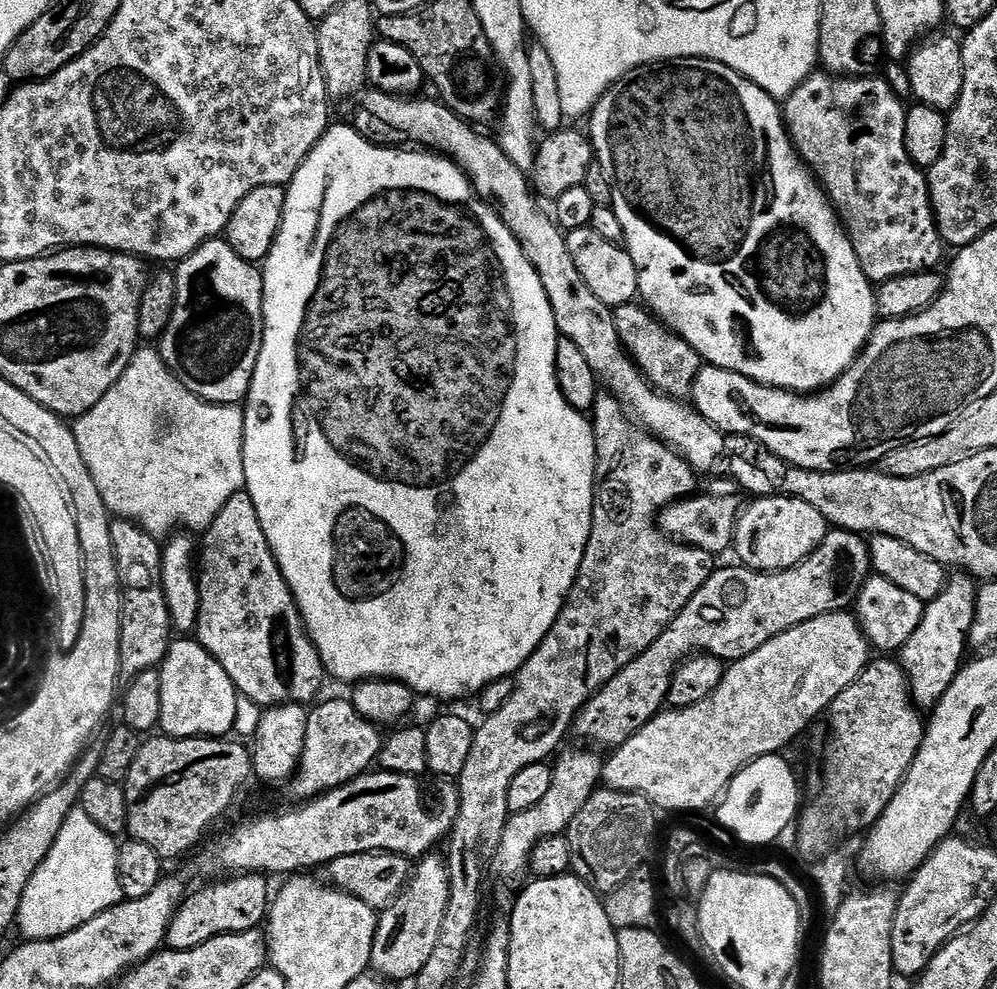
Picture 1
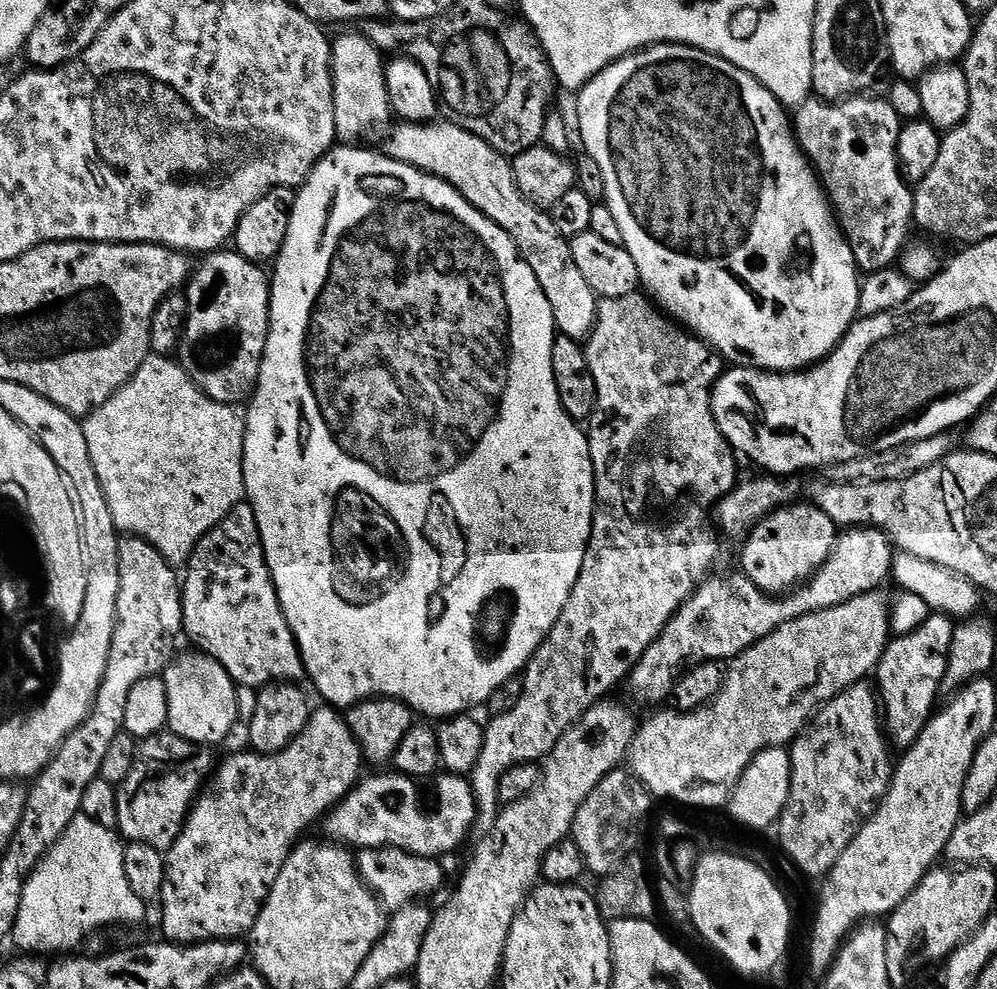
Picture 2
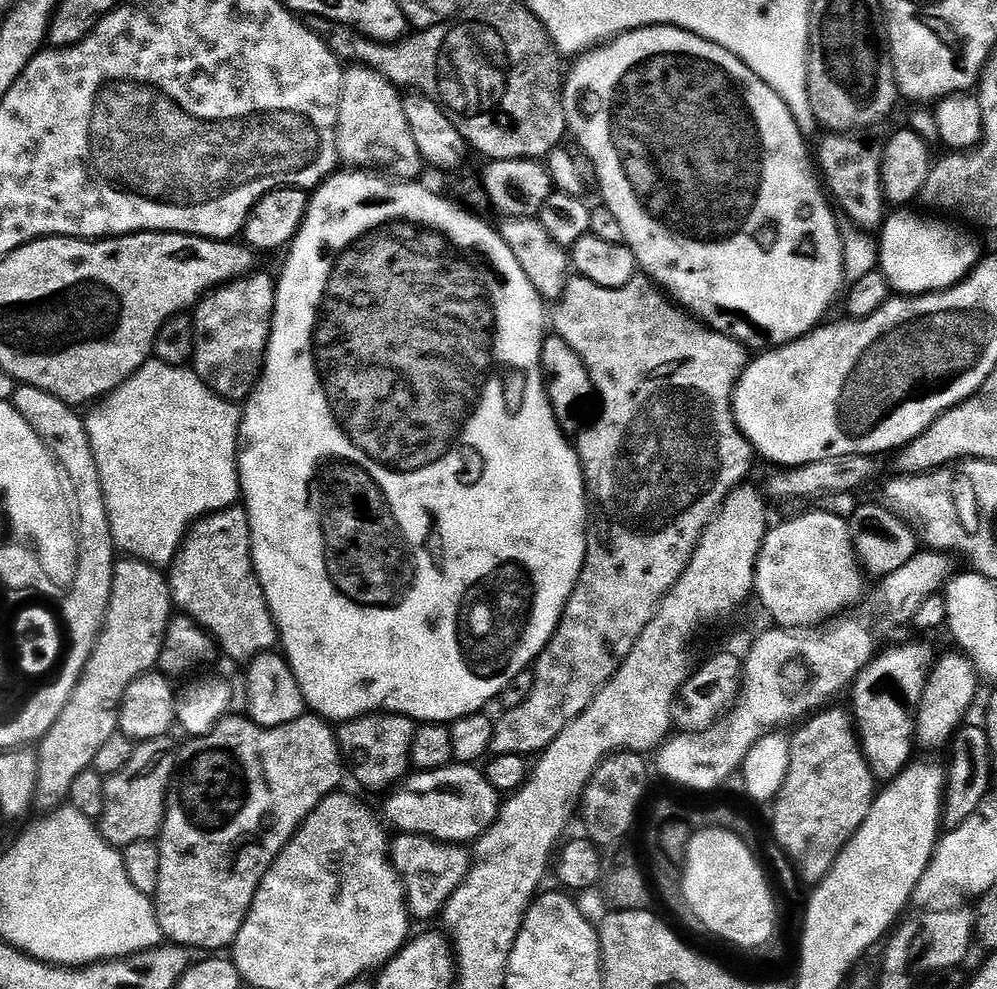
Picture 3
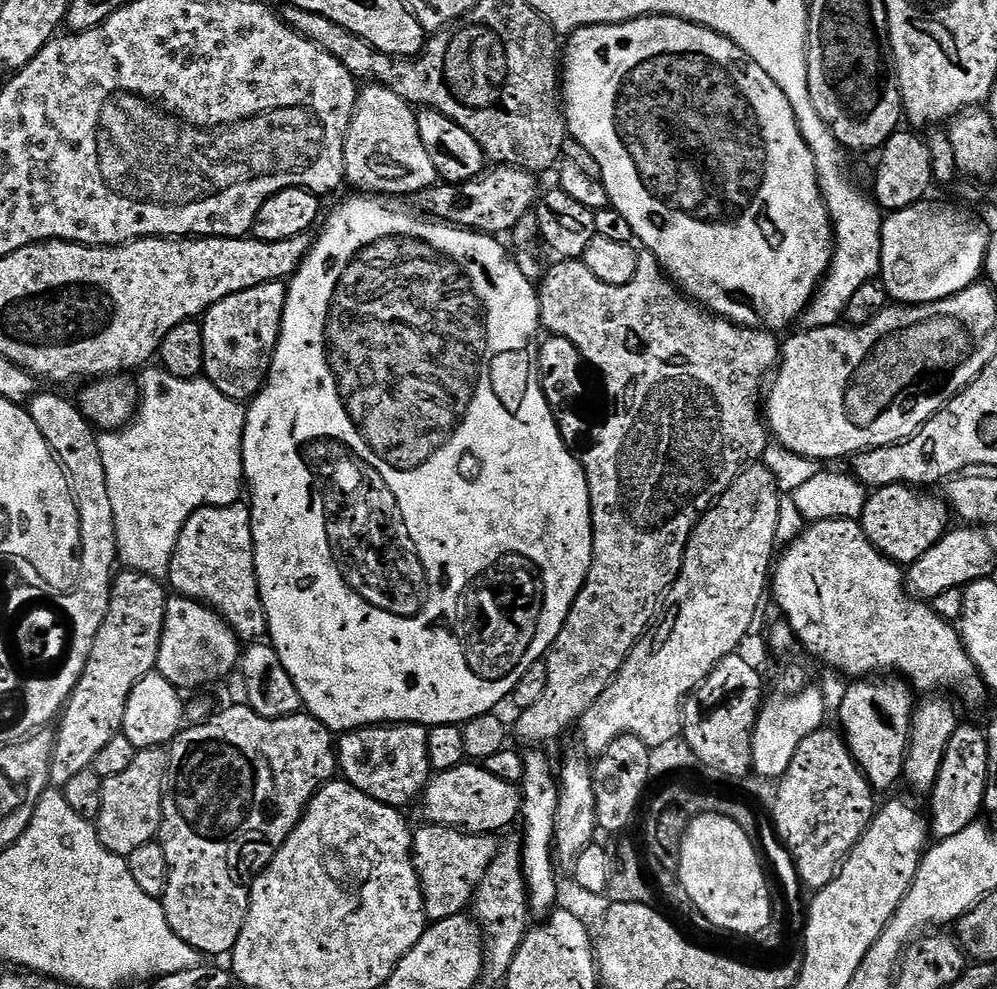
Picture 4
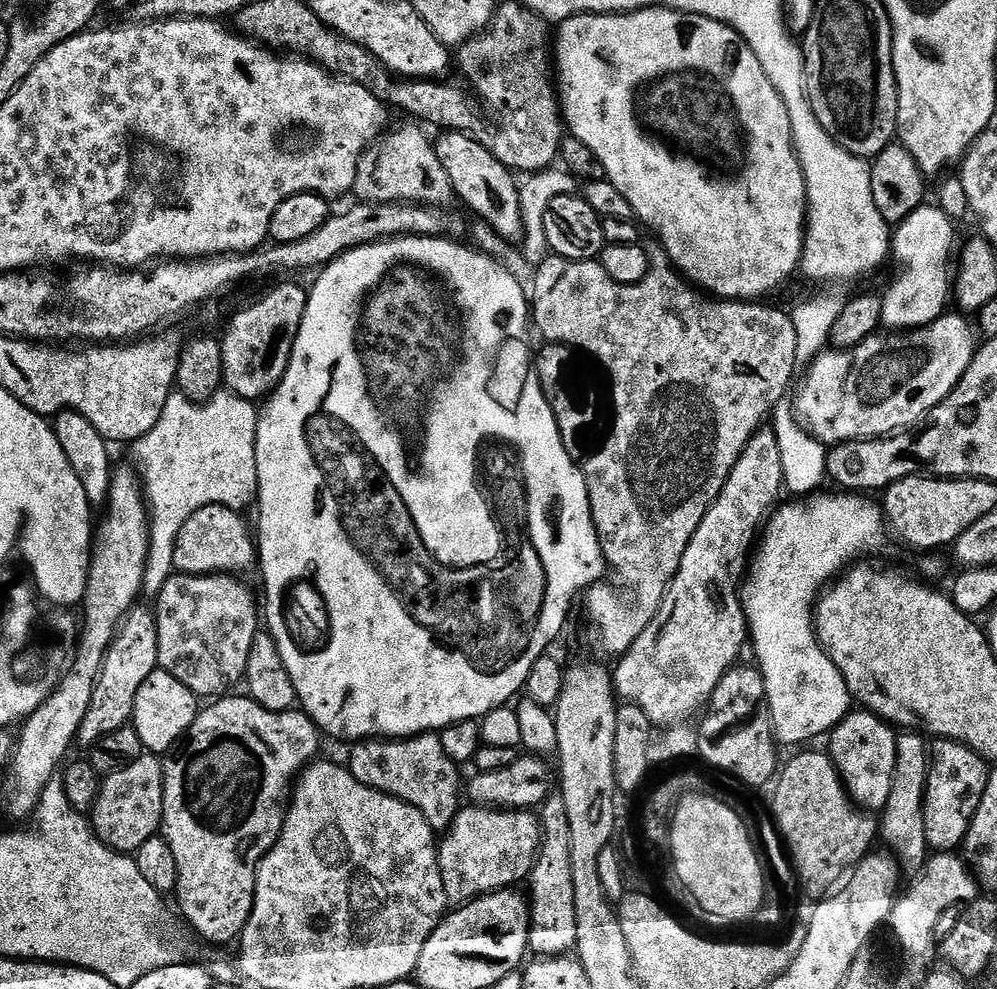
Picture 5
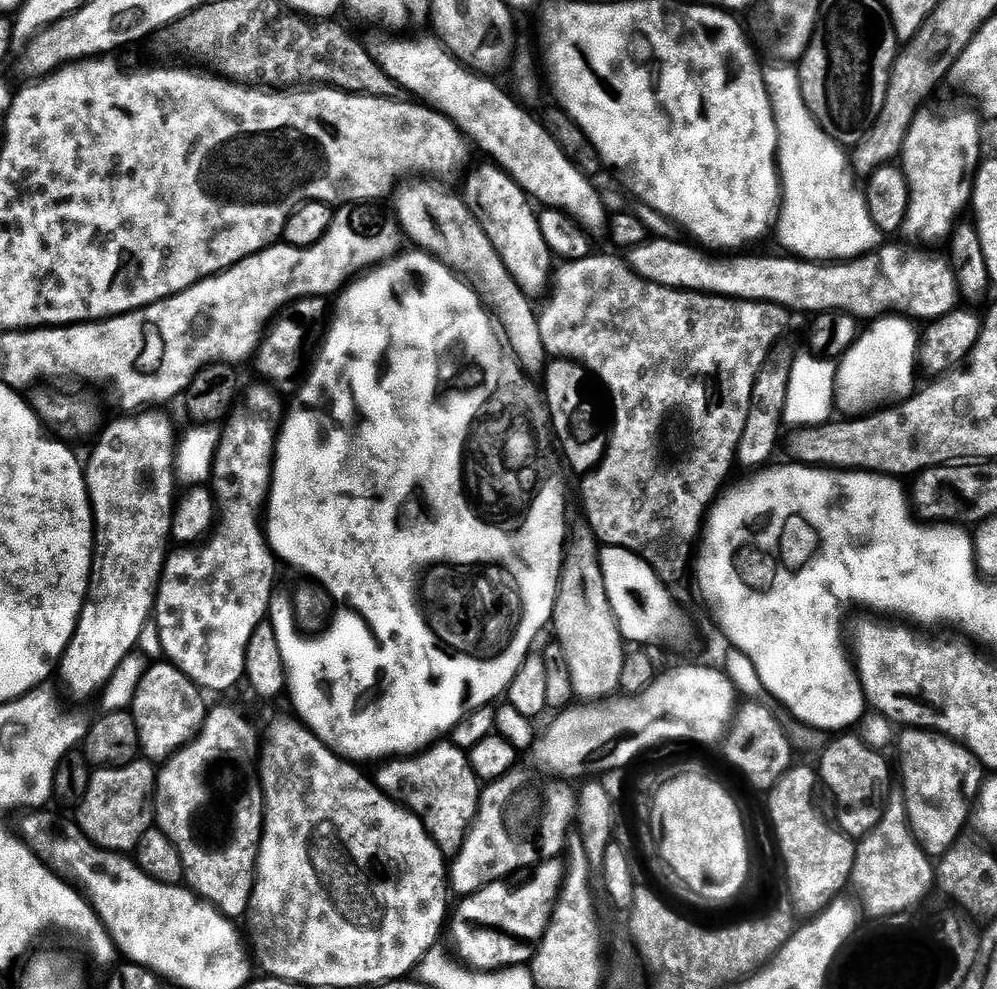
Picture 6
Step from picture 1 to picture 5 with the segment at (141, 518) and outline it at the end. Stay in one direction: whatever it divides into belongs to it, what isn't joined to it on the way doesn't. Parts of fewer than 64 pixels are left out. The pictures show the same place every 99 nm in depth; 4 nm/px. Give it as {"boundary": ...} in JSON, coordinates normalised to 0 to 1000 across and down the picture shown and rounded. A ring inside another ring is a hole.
{"boundary":[[[222,394],[210,404],[198,406],[180,398],[170,399],[158,427],[146,441],[135,446],[135,476],[142,486],[144,505],[148,511],[148,563],[144,577],[144,599],[155,605],[162,593],[175,581],[173,553],[191,520],[212,510],[245,516],[249,509],[258,505],[259,471],[257,470],[257,423],[256,407],[231,395]]]}

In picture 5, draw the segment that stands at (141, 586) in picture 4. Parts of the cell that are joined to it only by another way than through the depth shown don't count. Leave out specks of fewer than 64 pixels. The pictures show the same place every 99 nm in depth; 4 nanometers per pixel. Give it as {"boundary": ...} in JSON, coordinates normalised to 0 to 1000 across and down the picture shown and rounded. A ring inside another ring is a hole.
{"boundary":[[[137,613],[131,615],[124,622],[124,628],[120,631],[120,636],[116,639],[116,644],[110,649],[110,653],[104,662],[102,677],[96,687],[94,700],[90,706],[90,716],[86,718],[86,724],[82,726],[82,732],[78,743],[78,752],[82,755],[91,757],[99,753],[106,742],[114,738],[125,735],[131,729],[132,719],[134,718],[134,706],[138,706],[138,698],[142,698],[142,690],[150,686],[152,679],[158,675],[158,637],[156,636],[156,621],[151,614],[143,615]]]}

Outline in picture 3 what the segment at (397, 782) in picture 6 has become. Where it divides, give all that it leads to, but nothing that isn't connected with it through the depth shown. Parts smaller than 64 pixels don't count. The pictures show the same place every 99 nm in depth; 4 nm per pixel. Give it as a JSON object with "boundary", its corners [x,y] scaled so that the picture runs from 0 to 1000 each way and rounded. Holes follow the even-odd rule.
{"boundary":[[[372,720],[357,728],[342,731],[339,736],[341,759],[345,761],[351,781],[365,797],[389,799],[406,788],[411,781],[411,754],[415,750],[418,729],[398,720]]]}

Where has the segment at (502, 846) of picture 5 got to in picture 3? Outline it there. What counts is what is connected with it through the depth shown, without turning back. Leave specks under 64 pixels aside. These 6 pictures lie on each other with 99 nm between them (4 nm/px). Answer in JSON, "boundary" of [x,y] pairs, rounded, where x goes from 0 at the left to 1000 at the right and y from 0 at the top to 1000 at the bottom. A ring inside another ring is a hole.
{"boundary":[[[406,841],[398,844],[391,853],[391,873],[396,879],[397,885],[404,895],[405,905],[409,921],[414,927],[421,930],[429,930],[432,926],[440,927],[445,921],[445,914],[459,900],[459,896],[467,888],[471,873],[470,862],[464,856],[455,853],[446,853],[435,849],[431,845],[417,845],[414,841]]]}

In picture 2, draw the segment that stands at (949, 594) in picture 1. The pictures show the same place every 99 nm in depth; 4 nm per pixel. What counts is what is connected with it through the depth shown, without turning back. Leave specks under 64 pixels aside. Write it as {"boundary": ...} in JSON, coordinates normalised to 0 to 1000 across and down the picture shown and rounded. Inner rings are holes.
{"boundary":[[[932,622],[931,627],[921,633],[921,637],[908,643],[899,643],[877,676],[877,692],[885,713],[885,732],[896,757],[914,756],[937,723],[939,703],[944,703],[949,681],[956,634],[956,624]]]}

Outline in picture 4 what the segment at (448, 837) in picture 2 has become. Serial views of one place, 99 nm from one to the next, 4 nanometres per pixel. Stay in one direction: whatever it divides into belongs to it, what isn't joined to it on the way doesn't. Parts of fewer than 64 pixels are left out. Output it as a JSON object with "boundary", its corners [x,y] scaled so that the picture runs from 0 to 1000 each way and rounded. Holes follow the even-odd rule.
{"boundary":[[[466,770],[455,779],[434,784],[423,802],[425,829],[431,833],[447,833],[478,843],[502,843],[505,837],[519,832],[524,821],[524,801],[504,787],[495,787],[477,770]]]}

